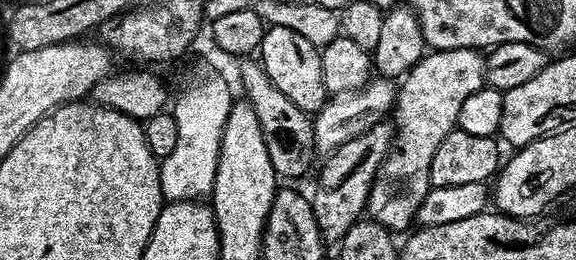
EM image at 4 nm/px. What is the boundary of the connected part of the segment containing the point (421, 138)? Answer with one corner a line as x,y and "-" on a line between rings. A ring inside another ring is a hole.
438,49
425,52
410,72
405,73
396,90
394,106
395,133
392,148
384,156
384,162
376,173
374,183
368,196
367,216
382,227
393,231
407,230
408,224
416,221
418,209
432,188
430,179
430,163
434,159
434,151
438,151
438,143
446,139
446,135
457,128
458,111
462,111
462,103
476,89
485,88
484,63
486,57
479,49

